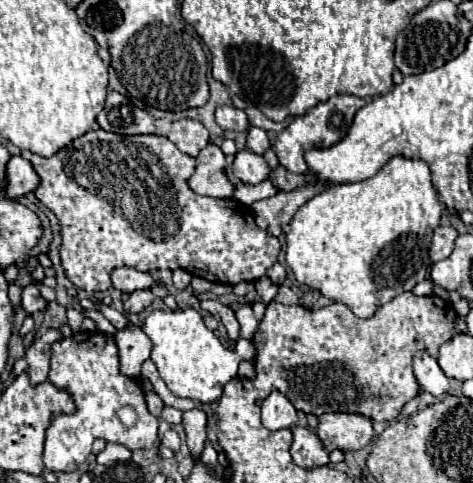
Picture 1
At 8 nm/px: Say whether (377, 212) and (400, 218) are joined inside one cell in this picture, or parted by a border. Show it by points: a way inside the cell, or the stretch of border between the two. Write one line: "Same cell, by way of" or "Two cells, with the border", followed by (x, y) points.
Same cell, by way of (385, 212)

